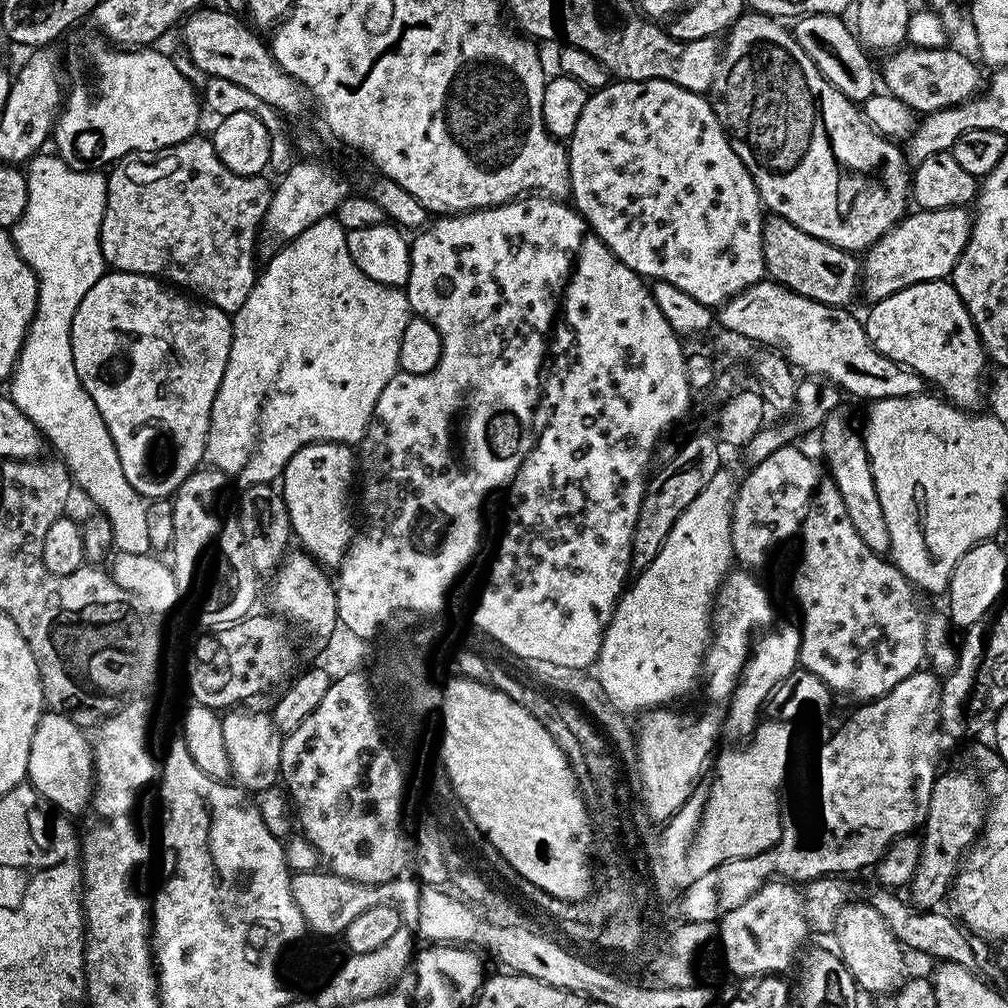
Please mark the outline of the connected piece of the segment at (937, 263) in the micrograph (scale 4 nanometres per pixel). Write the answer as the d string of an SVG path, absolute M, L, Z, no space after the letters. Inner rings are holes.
M967 207L909 211L863 253L862 296L875 302L906 286L951 277L971 233L972 216Z

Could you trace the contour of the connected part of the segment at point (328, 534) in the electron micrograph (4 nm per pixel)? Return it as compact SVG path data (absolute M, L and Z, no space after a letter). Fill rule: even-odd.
M318 442L317 444L307 444L302 446L302 450L298 450L298 454L294 454L294 458L290 458L290 462L286 462L284 474L282 477L282 491L284 493L284 501L286 502L286 510L290 514L290 522L292 530L297 541L301 540L303 547L307 549L311 555L315 556L320 561L321 565L339 566L344 561L344 555L348 552L348 545L351 544L354 535L354 524L352 528L352 512L348 509L348 499L353 499L354 496L354 452L349 445L335 444L334 442Z

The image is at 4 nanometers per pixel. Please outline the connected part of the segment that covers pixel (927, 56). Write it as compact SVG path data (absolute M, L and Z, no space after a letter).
M901 46L891 54L885 55L883 57L884 60L884 68L882 64L882 84L884 84L887 91L894 97L898 98L902 102L906 102L906 106L910 106L912 111L917 114L927 114L930 112L937 112L938 110L942 110L943 108L949 108L950 106L954 106L955 104L961 104L964 100L971 100L973 96L977 95L981 91L982 88L982 80L980 84L980 72L976 69L977 61L970 57L964 57L957 50L954 50L952 47L943 46L941 48L917 48L913 46Z

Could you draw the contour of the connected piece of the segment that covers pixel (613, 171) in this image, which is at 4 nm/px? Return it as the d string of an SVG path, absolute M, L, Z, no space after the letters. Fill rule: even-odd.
M621 80L609 82L605 88L597 88L591 93L586 102L586 106L582 106L582 115L578 117L578 126L574 126L574 134L567 137L566 147L568 150L568 165L570 166L570 182L572 183L572 191L570 193L571 203L577 212L584 217L589 228L595 232L596 237L617 256L617 258L626 265L630 270L634 270L637 276L641 278L649 278L653 281L661 280L662 282L670 282L670 286L678 286L678 290L682 290L686 294L690 294L690 298L698 298L698 302L709 306L719 306L724 301L729 300L731 296L737 296L742 290L746 290L752 284L765 279L766 269L764 267L764 251L762 250L762 234L764 233L765 213L762 211L762 201L760 199L760 191L756 188L756 184L752 180L752 175L746 170L746 166L742 162L742 158L738 158L738 154L734 154L732 144L728 140L728 136L724 133L724 128L718 122L718 118L712 109L711 99L707 95L699 92L691 92L682 86L674 86L674 82L666 82L665 80Z

